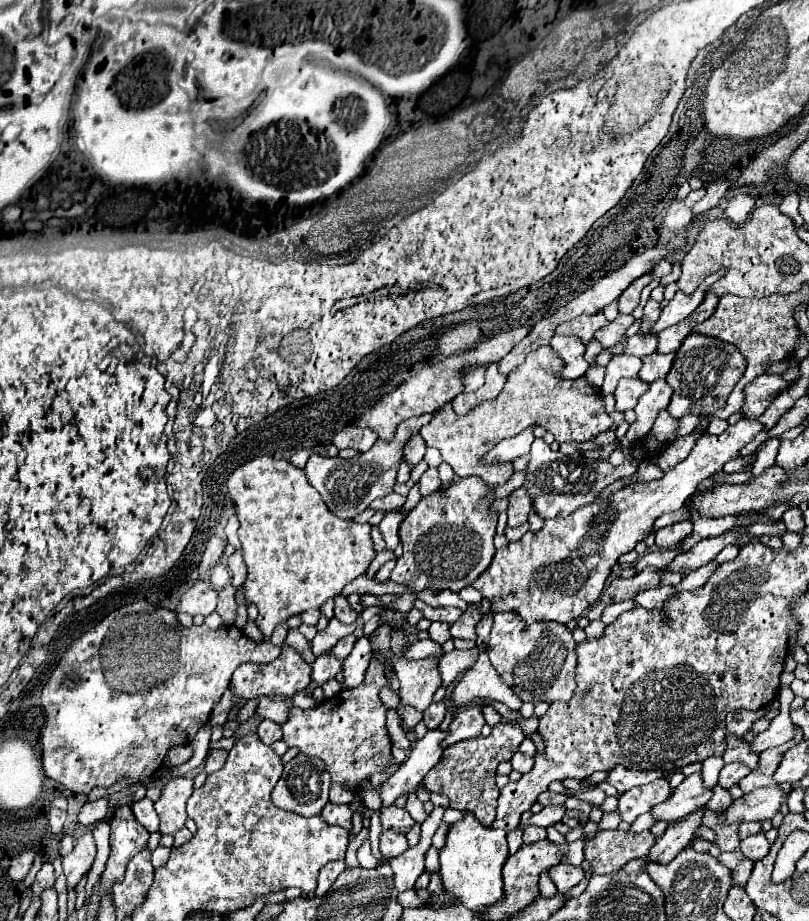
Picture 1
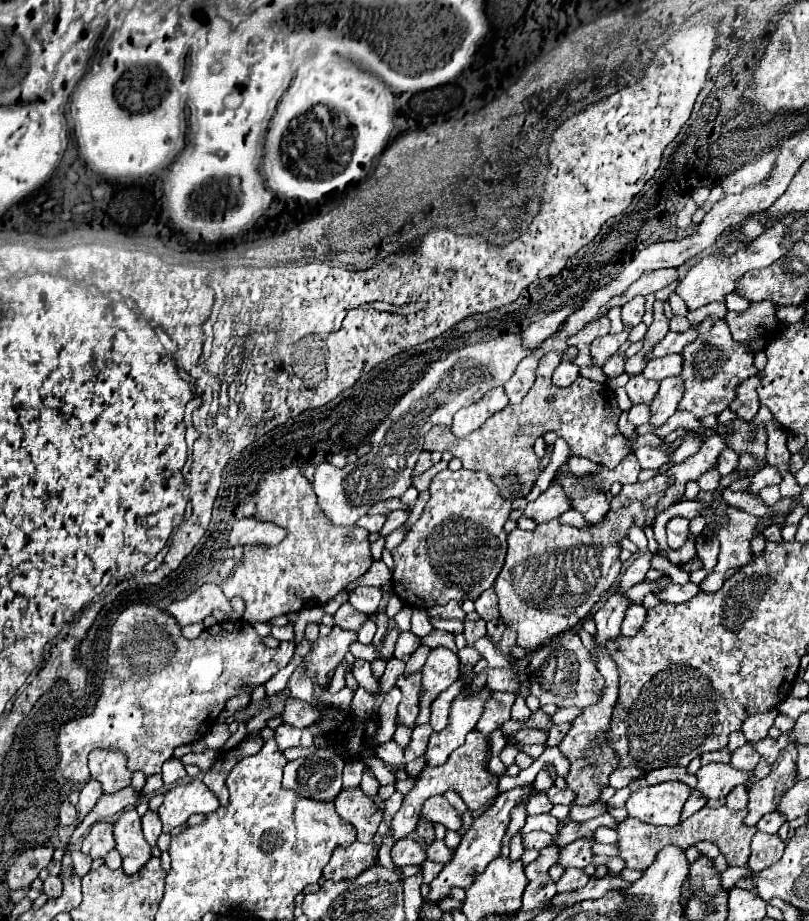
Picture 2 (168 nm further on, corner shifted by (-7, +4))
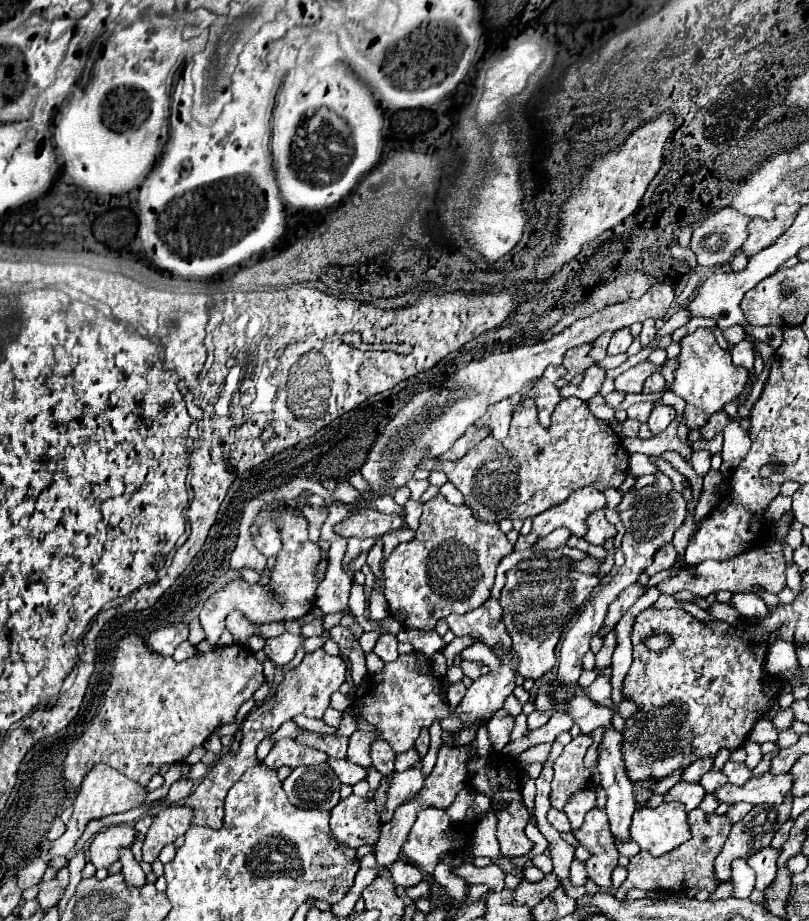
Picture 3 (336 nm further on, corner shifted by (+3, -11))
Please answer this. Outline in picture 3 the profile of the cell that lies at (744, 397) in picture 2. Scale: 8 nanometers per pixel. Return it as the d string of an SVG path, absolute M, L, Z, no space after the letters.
M718 410L716 414L710 416L708 424L700 430L700 432L702 432L702 438L704 438L704 440L712 440L716 434L722 434L724 428L730 424L730 420L732 420L732 418L728 416L726 410Z

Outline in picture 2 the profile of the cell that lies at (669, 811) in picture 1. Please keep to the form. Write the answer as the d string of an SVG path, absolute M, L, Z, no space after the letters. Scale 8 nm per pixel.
M710 763L710 765L700 767L696 777L698 777L696 789L700 789L704 793L704 797L722 799L736 785L748 783L754 777L754 773L752 771L740 771L740 769L734 769L732 765L724 765L724 763Z

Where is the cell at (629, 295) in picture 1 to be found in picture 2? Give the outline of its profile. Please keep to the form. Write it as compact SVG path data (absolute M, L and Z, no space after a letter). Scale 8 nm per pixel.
M634 297L622 309L622 323L628 327L636 327L642 321L642 315L644 315L644 299Z

